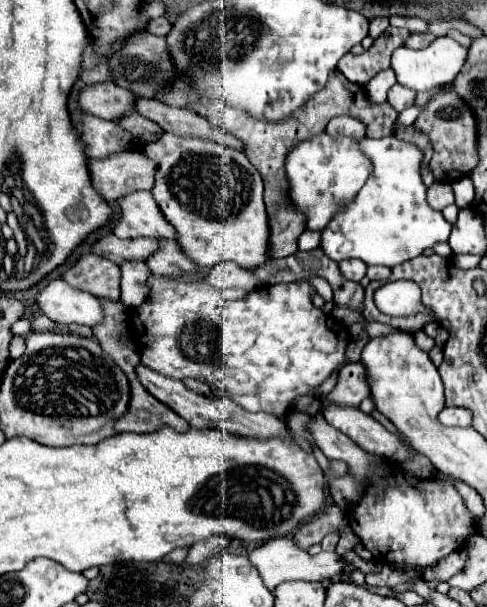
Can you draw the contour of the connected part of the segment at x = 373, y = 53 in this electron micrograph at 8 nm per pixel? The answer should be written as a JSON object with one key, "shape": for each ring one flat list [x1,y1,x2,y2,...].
{"shape":[[389,26,369,50,363,50,361,54,347,54,343,60,339,60,339,70,345,74,347,80,365,86,377,72,389,68,391,52,399,46,403,46,409,32,405,28,393,28]]}

